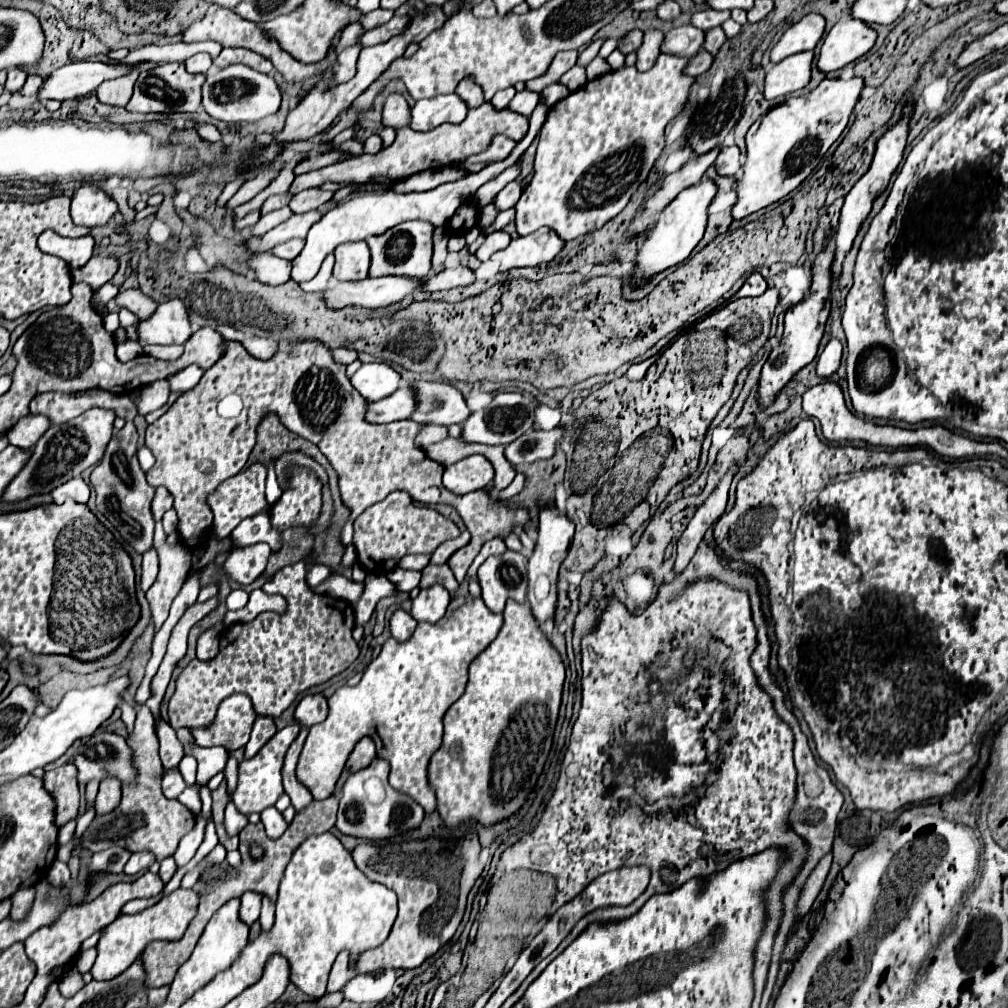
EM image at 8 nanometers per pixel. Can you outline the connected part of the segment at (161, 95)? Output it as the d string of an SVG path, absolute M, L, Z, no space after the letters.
M168 62L168 64L152 68L152 70L142 70L140 78L136 80L134 94L132 94L130 102L126 104L126 110L128 112L140 112L140 114L196 112L198 106L200 106L200 86L202 86L202 82L204 82L204 74L188 74L182 62Z

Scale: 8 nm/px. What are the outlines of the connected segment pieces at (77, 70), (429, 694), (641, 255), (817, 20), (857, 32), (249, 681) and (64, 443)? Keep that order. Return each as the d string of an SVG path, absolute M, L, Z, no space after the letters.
M72 62L50 72L36 94L36 100L74 100L94 92L104 80L124 76L134 66L108 66L102 62Z
M472 594L466 596L454 596L444 618L436 624L418 622L416 632L410 640L398 642L394 638L388 638L382 646L380 656L368 664L364 670L364 676L358 686L342 686L328 698L328 718L322 724L312 726L300 760L296 768L296 778L302 786L306 786L314 800L326 800L334 794L334 784L338 782L344 764L354 748L354 744L370 736L376 742L378 756L390 762L390 782L396 790L404 790L410 794L420 806L424 806L426 814L432 814L436 808L436 796L434 790L428 786L428 762L434 756L434 752L442 744L442 718L446 710L464 694L466 682L468 682L468 666L470 662L486 650L486 646L498 636L498 630L502 626L502 614L490 612L482 598L474 598Z
M706 176L702 178L700 186L692 186L692 190L682 190L676 200L672 202L672 206L668 206L656 226L650 230L648 238L644 240L644 244L638 248L638 254L634 258L634 270L630 274L630 280L628 284L632 288L642 288L646 286L656 274L684 262L690 252L696 248L696 244L702 240L704 236L704 230L706 230L706 222L708 222L708 206L712 202L716 194L716 186L712 180L708 180Z
M806 14L800 22L792 24L774 44L774 48L770 50L770 62L776 64L792 54L814 50L824 34L824 26L826 22L820 14Z
M842 18L824 36L816 66L824 74L840 70L864 56L874 46L874 42L876 32L868 24L856 22L854 18Z
M302 560L292 566L284 566L274 574L270 582L264 584L264 592L274 592L286 598L288 608L284 614L275 612L262 612L258 618L254 618L248 624L234 624L232 628L226 628L220 638L220 654L214 660L200 662L194 658L176 680L176 692L168 700L168 722L174 730L180 728L206 728L212 724L218 704L236 694L244 692L252 698L254 710L258 716L280 716L300 692L310 690L312 686L328 682L332 676L344 672L356 658L358 658L358 644L352 638L354 628L354 612L352 606L335 598L318 596L314 594L306 584L306 570L310 570L310 562Z
M92 408L84 414L80 414L78 418L68 420L66 424L50 426L46 430L44 438L40 438L40 442L36 442L24 468L6 486L2 500L4 502L20 502L34 494L48 494L54 488L62 486L64 482L78 478L86 468L94 466L102 458L102 454L112 438L114 418L116 418L116 414L112 410Z

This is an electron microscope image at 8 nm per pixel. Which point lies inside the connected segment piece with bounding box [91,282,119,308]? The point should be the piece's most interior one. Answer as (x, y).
(109, 291)

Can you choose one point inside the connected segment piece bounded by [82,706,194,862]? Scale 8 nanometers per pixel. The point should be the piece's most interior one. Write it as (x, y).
(144, 820)

